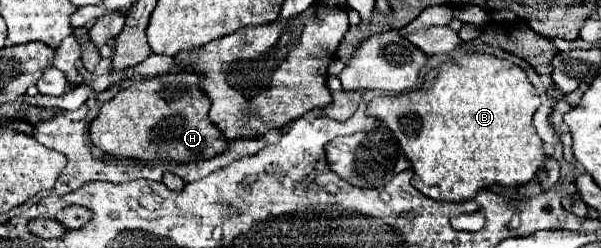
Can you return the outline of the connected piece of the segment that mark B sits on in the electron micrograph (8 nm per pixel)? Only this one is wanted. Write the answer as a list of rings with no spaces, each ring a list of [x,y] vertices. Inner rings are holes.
[[[466,55],[464,59],[452,61],[448,75],[440,75],[438,69],[432,69],[420,89],[396,97],[372,99],[366,107],[366,115],[380,119],[394,133],[402,153],[412,165],[412,185],[422,195],[436,201],[458,203],[472,199],[480,189],[490,185],[524,185],[544,167],[544,143],[532,125],[532,115],[538,105],[540,97],[518,65],[492,55]]]

